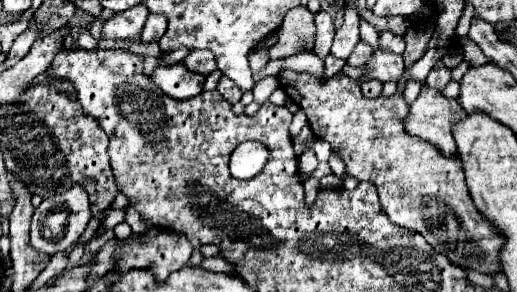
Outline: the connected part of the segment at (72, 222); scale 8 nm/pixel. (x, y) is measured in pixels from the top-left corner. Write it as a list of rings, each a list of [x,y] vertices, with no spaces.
[[[74,184],[66,192],[42,200],[42,204],[34,210],[32,228],[30,228],[30,246],[48,256],[56,252],[66,252],[80,238],[90,218],[92,218],[92,212],[88,204],[88,194],[80,184]]]

